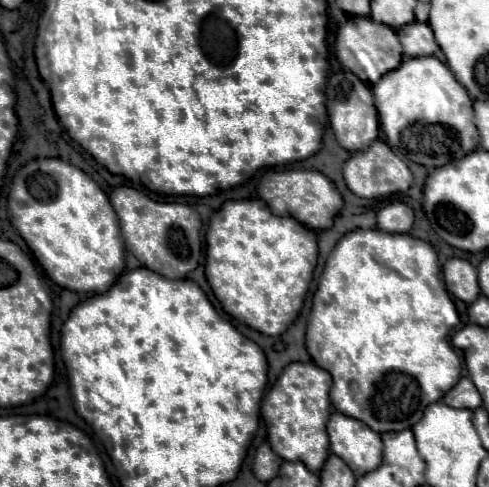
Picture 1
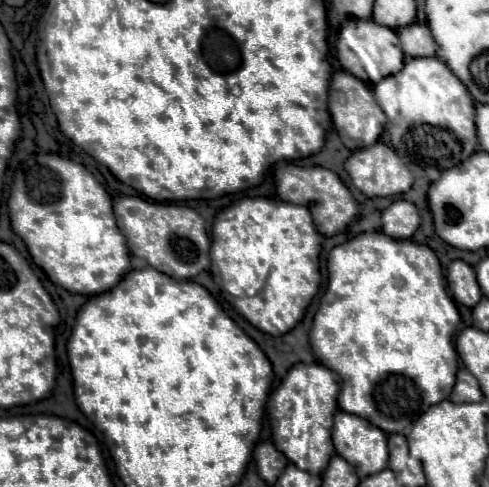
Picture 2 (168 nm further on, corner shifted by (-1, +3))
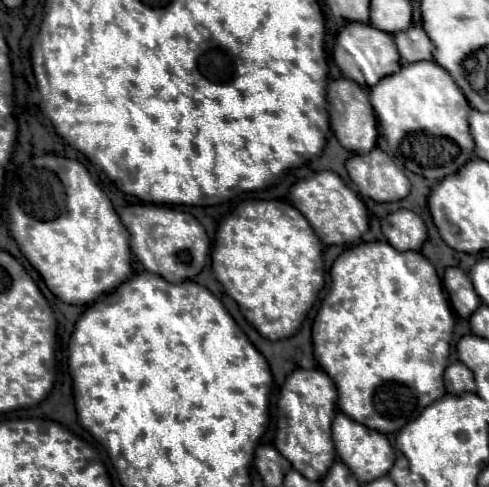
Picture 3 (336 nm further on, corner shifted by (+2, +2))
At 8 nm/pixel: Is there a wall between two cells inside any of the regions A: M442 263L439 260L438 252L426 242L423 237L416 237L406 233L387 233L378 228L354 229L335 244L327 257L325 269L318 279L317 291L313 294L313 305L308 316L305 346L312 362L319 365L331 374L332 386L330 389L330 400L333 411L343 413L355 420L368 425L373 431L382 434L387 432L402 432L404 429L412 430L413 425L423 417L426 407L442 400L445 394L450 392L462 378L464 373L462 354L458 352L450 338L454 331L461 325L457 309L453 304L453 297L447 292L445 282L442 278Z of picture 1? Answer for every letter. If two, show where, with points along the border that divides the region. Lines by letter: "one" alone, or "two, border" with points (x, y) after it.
A: one

